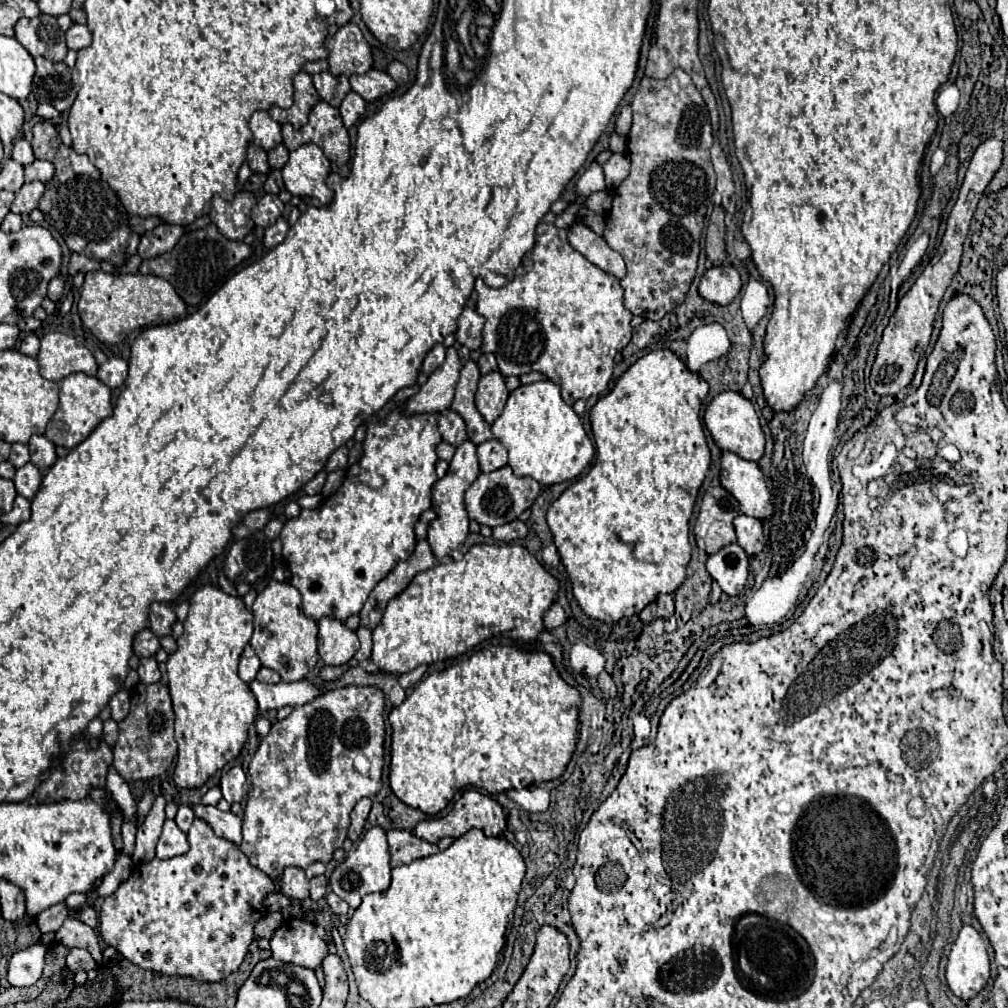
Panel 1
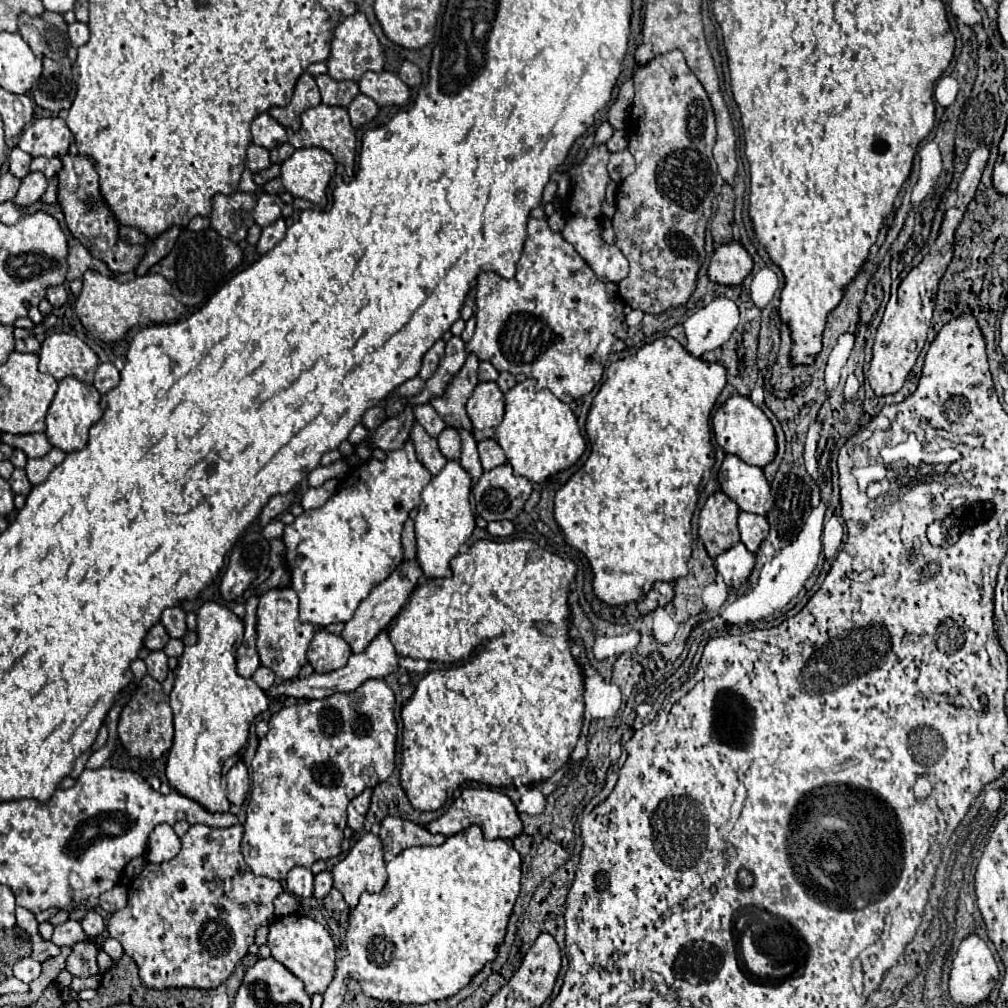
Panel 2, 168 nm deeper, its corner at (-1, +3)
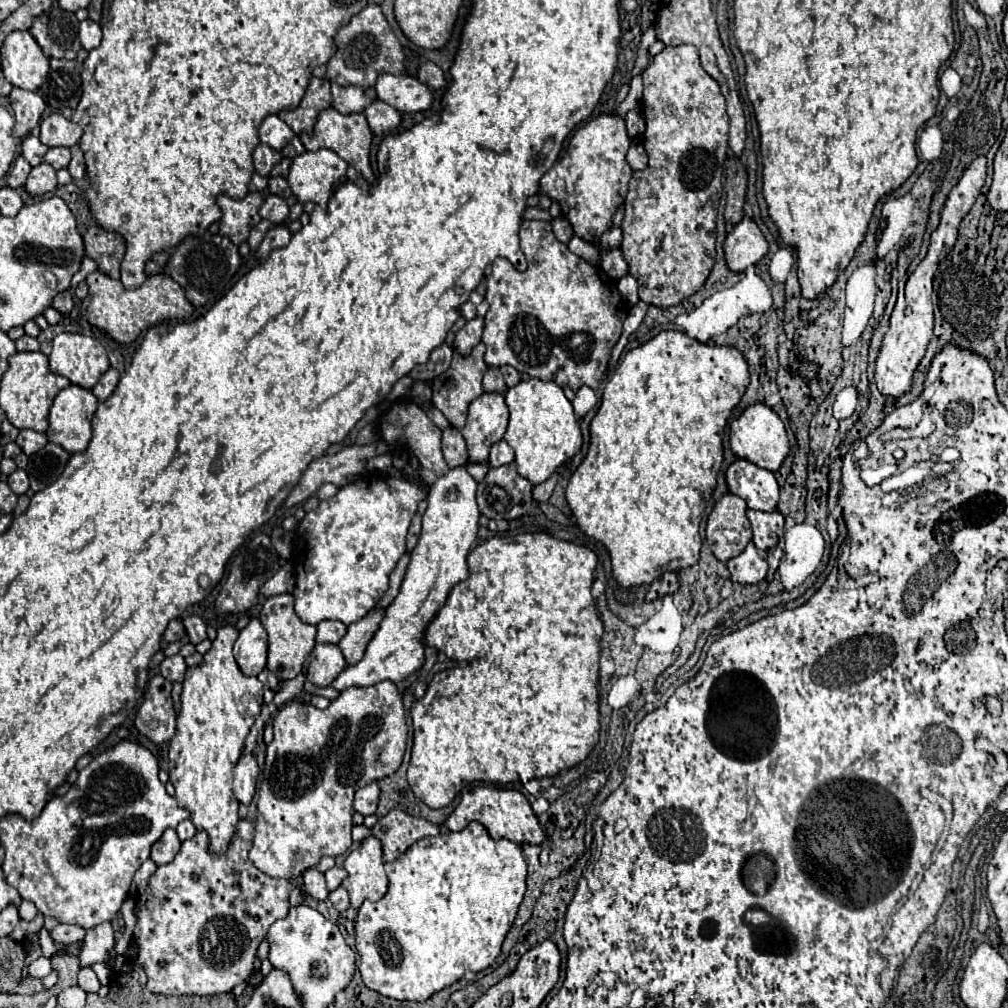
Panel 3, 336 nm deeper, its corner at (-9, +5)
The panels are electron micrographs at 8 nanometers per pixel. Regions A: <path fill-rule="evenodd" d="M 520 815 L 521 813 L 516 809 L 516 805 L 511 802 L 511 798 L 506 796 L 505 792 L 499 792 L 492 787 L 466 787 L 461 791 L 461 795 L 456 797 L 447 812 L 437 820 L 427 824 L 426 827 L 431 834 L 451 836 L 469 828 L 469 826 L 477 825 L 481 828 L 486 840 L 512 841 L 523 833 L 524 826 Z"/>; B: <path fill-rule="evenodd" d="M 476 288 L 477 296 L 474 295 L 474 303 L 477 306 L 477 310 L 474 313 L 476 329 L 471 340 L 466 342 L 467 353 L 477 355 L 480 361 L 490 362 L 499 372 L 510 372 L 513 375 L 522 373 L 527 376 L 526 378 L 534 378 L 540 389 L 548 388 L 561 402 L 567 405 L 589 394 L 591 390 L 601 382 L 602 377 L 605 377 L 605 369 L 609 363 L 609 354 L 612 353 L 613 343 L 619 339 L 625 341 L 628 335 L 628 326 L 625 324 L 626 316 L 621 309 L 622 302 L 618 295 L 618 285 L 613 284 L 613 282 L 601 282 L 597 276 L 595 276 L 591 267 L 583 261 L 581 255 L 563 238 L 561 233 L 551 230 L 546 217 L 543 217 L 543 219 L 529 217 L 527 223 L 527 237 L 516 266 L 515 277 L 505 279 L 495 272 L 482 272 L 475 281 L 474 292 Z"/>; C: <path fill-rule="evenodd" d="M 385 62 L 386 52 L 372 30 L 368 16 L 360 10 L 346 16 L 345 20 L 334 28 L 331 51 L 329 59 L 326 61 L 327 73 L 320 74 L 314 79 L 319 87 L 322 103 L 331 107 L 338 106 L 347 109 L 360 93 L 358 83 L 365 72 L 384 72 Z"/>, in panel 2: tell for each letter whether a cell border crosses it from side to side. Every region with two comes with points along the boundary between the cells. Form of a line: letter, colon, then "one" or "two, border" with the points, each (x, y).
A: one
B: one
C: two, border (326, 73), (337, 80), (349, 79), (358, 82)

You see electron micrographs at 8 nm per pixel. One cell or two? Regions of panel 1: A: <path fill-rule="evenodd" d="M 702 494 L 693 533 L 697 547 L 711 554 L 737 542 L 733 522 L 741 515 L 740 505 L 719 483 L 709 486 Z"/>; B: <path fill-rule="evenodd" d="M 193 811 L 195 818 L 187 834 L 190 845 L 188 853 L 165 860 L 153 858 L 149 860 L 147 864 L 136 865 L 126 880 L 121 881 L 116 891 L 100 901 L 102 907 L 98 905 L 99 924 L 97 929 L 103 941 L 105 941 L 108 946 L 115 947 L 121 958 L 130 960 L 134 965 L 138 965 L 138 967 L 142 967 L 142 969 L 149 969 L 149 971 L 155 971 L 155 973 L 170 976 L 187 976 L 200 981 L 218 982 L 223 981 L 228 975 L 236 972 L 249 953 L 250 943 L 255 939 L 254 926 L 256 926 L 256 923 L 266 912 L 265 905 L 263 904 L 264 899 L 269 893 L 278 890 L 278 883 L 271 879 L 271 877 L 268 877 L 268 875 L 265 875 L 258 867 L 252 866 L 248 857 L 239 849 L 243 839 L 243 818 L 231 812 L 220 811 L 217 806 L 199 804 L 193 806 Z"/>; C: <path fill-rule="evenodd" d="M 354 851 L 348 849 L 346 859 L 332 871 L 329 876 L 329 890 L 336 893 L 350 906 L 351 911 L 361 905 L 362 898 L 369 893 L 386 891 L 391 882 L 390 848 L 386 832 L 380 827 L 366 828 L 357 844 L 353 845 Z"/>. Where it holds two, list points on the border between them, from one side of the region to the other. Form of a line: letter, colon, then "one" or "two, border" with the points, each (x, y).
A: one
B: two, border (195, 817), (202, 818), (217, 836), (225, 838), (238, 846)
C: one

